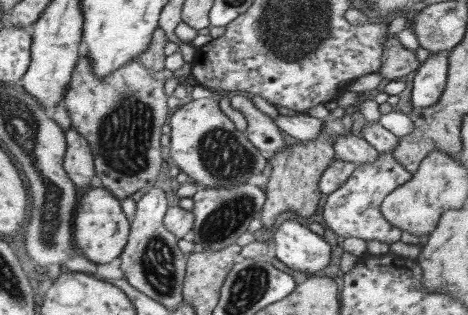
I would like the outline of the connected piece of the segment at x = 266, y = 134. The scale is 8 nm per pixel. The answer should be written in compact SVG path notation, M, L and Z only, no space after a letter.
M236 94L229 98L229 106L243 114L247 122L245 138L263 152L283 151L287 145L281 137L280 130L263 112L260 112L251 99Z

